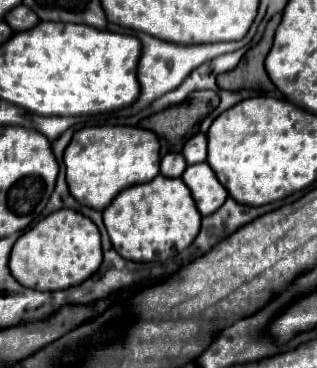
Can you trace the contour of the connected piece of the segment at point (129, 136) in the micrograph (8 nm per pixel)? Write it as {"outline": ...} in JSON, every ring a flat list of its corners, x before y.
{"outline":[[124,125,84,127,74,133,66,147,64,165,68,187,78,203,104,211,122,189,148,183,160,173,160,143,148,129]]}

